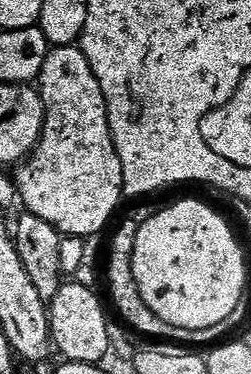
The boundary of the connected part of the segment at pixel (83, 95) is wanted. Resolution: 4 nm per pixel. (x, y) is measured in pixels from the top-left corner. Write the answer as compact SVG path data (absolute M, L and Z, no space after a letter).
M54 47L45 59L45 67L49 70L69 68L69 84L65 84L63 77L57 76L45 85L40 85L41 100L45 103L45 129L32 156L16 169L17 192L25 203L24 211L28 215L43 218L43 222L51 222L51 226L55 226L62 237L90 238L108 226L109 219L116 214L117 207L123 201L125 191L123 166L119 162L119 154L109 129L107 102L99 86L99 78L95 70L91 70L91 62L87 62L80 47Z

